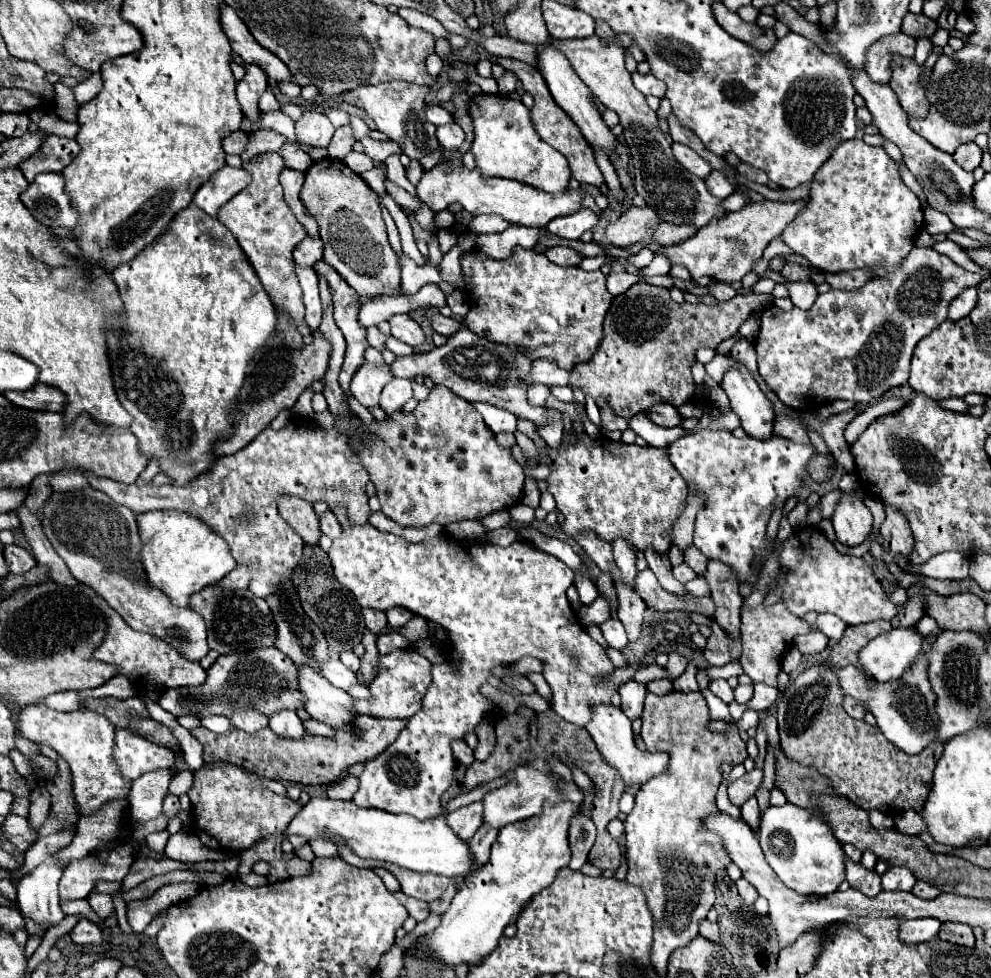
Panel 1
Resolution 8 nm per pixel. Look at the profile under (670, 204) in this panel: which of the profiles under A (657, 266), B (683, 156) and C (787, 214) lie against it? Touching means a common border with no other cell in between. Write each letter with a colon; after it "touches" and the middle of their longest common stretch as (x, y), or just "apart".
A: apart
B: touches (682, 164)
C: touches (713, 220)

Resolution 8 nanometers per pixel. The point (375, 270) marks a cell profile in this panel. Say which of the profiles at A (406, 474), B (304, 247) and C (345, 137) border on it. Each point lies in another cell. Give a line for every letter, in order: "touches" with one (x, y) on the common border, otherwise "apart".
A: apart
B: touches (322, 247)
C: touches (335, 158)

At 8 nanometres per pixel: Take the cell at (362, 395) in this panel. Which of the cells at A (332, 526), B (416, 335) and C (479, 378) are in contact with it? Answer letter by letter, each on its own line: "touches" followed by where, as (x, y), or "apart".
A: apart
B: apart
C: touches (391, 370)

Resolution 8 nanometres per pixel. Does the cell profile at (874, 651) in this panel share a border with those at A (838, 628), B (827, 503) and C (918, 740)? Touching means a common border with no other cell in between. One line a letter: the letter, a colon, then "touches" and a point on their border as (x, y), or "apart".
A: apart
B: apart
C: touches (903, 675)

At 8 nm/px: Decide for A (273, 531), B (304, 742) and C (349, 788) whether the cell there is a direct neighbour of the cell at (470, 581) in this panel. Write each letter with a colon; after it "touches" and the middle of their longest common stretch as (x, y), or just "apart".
A: touches (359, 523)
B: touches (389, 745)
C: touches (357, 789)

